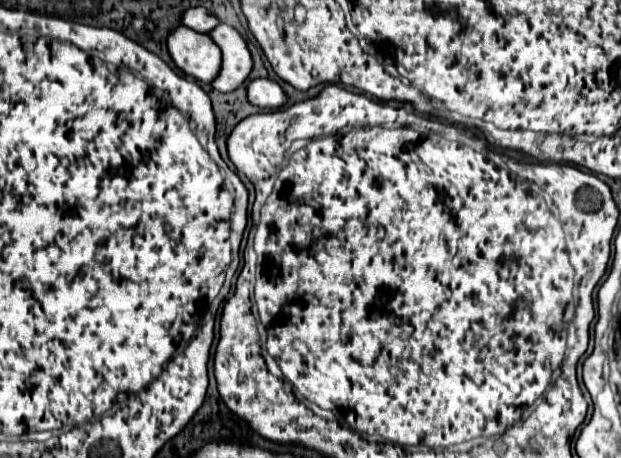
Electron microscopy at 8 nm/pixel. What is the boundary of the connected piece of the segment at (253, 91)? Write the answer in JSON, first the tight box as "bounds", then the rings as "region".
{"bounds":[246,78,286,110],"region":[[[256,78],[248,84],[246,88],[250,104],[264,108],[264,110],[274,110],[280,108],[286,102],[284,90],[270,78]]]}

